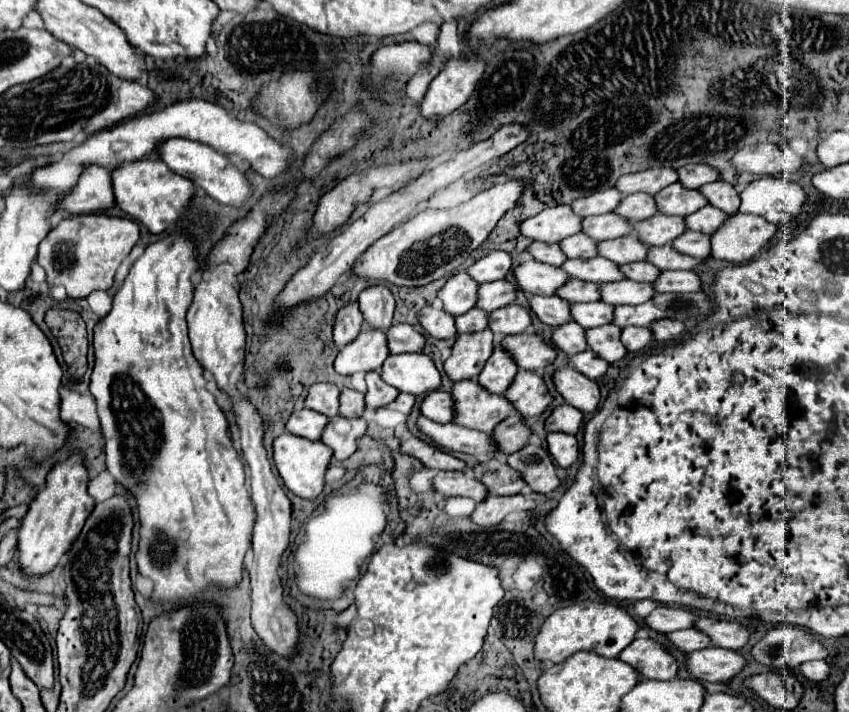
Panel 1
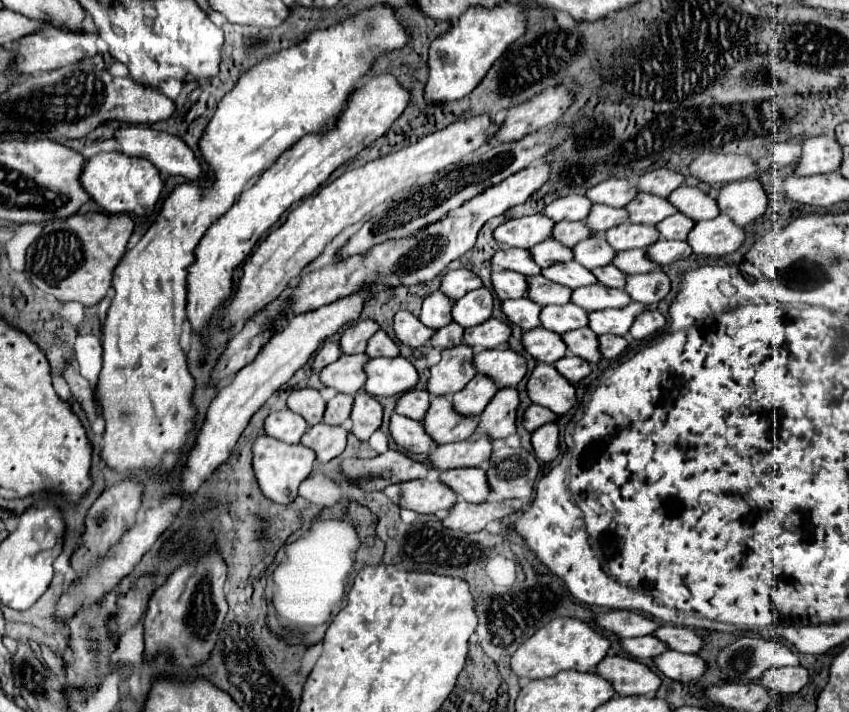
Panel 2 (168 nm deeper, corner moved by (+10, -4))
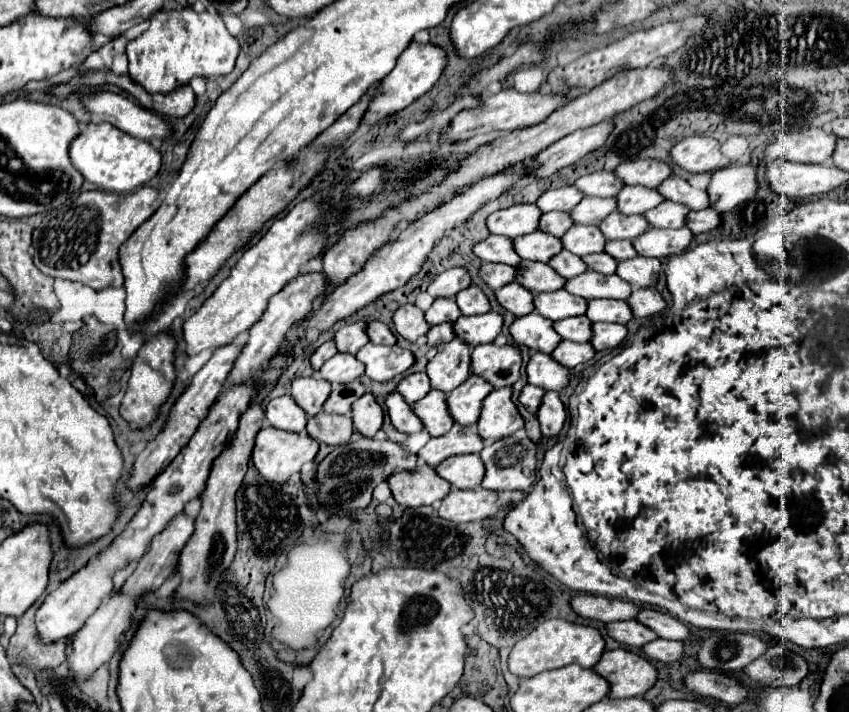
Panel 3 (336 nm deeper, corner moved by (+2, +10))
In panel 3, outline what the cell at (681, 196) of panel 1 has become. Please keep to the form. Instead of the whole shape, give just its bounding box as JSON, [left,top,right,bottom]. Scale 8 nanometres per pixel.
[617,186,665,216]

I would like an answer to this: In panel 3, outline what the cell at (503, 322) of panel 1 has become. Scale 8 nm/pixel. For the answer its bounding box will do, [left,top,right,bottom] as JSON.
[455,312,503,348]

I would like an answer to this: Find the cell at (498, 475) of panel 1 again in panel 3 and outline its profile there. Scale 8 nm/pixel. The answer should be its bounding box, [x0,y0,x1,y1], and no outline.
[435,454,485,490]

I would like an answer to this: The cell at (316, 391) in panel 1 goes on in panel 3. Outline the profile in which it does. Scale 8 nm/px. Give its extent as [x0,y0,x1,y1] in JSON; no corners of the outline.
[291,378,331,418]

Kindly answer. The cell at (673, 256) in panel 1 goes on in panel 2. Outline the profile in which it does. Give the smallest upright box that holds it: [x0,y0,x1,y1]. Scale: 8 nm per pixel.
[613,250,661,274]

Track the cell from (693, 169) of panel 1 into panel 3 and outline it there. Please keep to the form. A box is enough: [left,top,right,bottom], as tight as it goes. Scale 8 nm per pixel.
[615,160,671,188]

